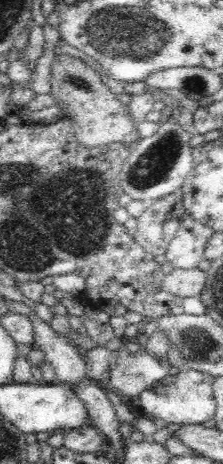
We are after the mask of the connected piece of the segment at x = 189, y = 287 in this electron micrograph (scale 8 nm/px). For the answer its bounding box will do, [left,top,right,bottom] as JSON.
[162,269,207,297]

